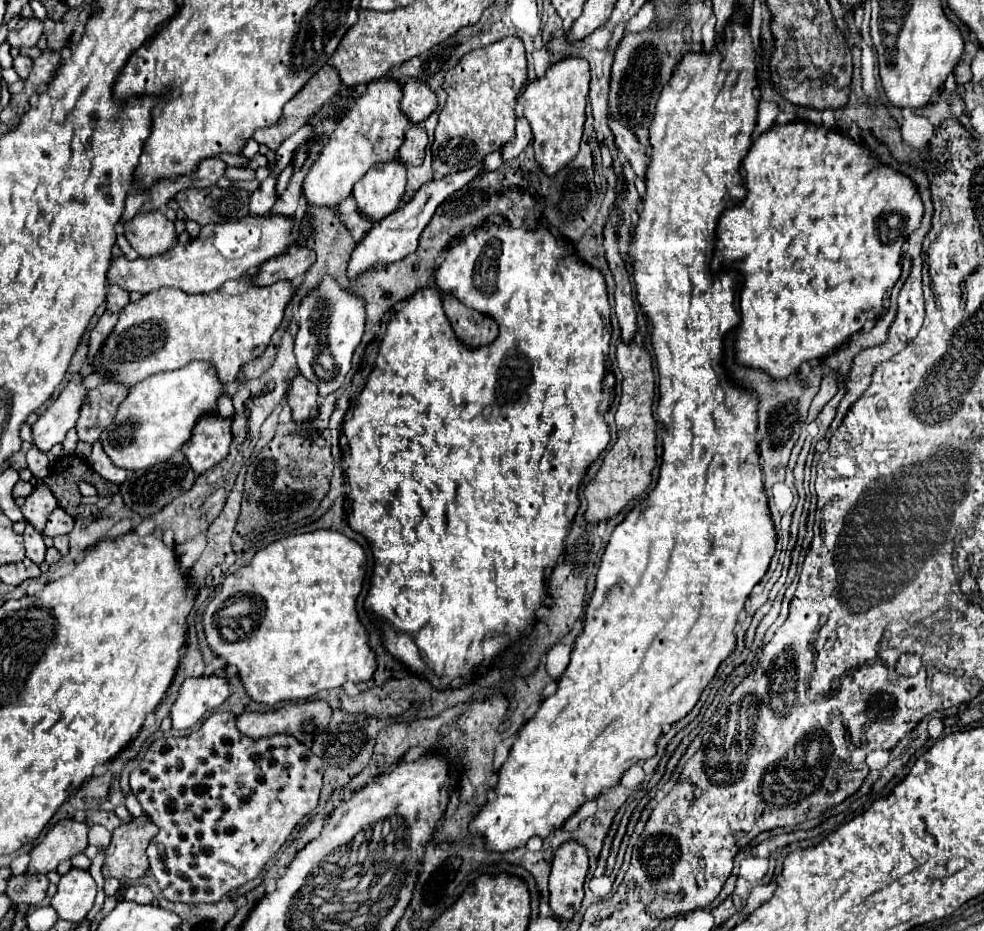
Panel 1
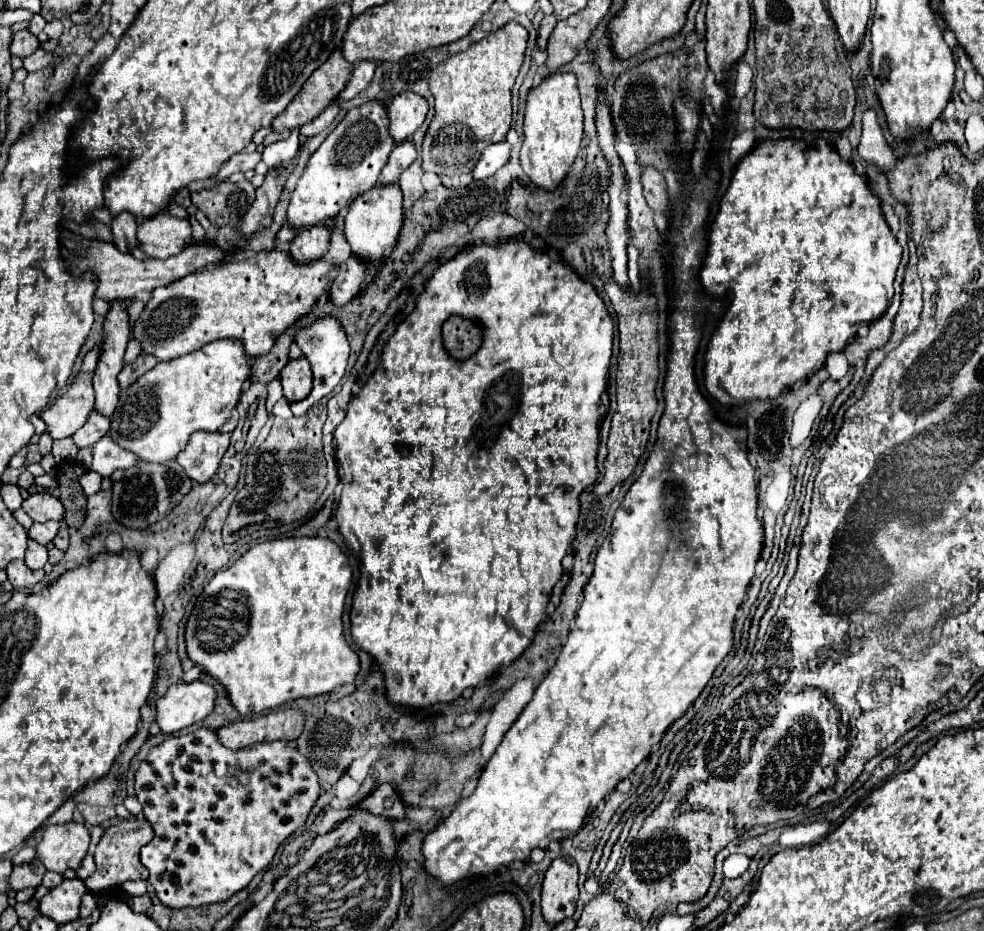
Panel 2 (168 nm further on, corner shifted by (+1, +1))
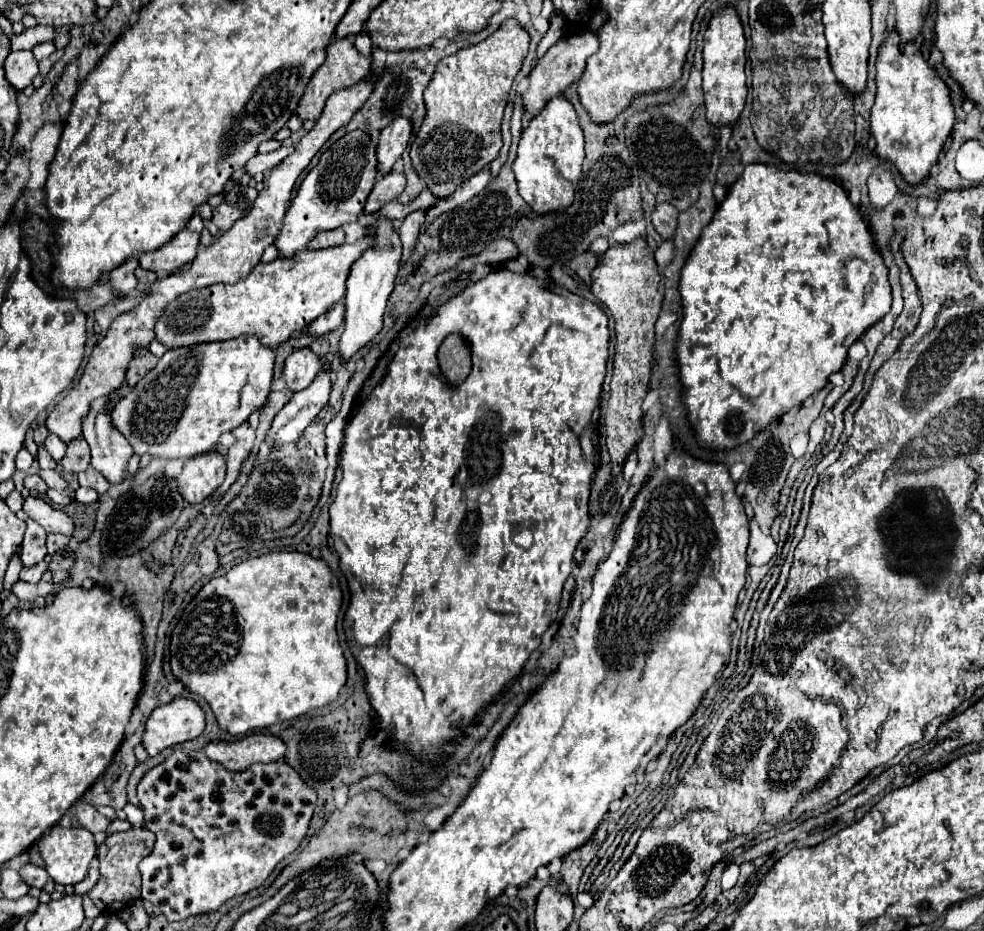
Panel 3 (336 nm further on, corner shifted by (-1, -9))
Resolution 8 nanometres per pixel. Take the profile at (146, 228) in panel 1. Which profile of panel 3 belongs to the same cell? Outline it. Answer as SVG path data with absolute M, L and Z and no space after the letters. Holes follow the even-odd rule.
M184 229L180 235L176 235L176 239L170 239L164 247L160 247L160 251L148 251L148 255L140 255L140 265L156 273L174 273L182 265L194 261L198 241L200 233Z

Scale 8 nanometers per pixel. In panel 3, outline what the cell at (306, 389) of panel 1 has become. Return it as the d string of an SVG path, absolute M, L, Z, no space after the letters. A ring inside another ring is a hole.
M298 349L294 351L284 365L284 381L286 389L292 393L304 391L314 379L320 369L320 357L314 355L310 349Z

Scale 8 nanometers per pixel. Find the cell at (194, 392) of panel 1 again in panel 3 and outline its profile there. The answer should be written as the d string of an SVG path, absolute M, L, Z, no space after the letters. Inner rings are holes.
M238 337L228 343L204 343L204 347L186 347L184 351L166 351L158 367L142 377L136 387L120 399L112 413L112 423L128 439L136 455L152 455L162 459L190 459L210 451L222 433L242 425L252 411L266 403L274 373L274 349L264 347L258 339ZM170 395L184 395L178 403L180 413L174 417L170 409Z

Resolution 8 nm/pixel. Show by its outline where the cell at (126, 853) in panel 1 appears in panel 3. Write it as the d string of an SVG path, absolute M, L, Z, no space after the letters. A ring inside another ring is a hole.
M132 827L128 831L108 835L104 839L104 843L98 847L96 855L98 855L98 861L100 861L100 879L98 879L96 887L88 891L88 897L94 901L94 905L104 915L118 913L128 903L132 903L134 899L140 897L142 879L140 879L138 863L152 851L152 847L154 847L154 835L146 827Z

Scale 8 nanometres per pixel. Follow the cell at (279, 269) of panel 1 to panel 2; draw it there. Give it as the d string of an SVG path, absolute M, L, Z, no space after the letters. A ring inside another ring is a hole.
M316 225L300 231L290 243L290 255L296 261L312 261L322 257L330 247L332 231L326 225Z

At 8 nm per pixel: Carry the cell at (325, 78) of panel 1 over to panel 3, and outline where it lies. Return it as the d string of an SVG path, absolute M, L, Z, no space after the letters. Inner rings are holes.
M334 39L332 45L328 47L328 63L324 63L324 67L320 67L320 71L316 71L316 79L312 79L312 83L308 83L308 91L304 91L304 99L300 99L300 107L296 107L296 115L300 117L300 121L318 121L328 97L334 91L346 89L356 85L360 79L364 79L370 73L370 59L362 57L358 53L358 49L348 41L348 39Z

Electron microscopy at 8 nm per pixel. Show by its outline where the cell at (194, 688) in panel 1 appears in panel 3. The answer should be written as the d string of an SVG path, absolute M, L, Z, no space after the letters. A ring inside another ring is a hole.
M178 697L156 707L150 713L144 731L144 747L148 755L154 757L172 745L198 737L206 727L204 717L202 707L194 699L186 697Z

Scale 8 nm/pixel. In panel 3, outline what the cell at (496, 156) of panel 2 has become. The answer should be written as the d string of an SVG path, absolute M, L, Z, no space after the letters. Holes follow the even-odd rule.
M484 169L484 171L476 173L472 179L464 181L464 185L460 185L448 199L444 199L444 201L440 201L436 207L430 207L430 209L428 209L426 221L432 221L432 219L438 217L440 213L444 213L444 211L448 211L448 209L454 209L454 207L470 201L474 195L478 195L482 189L488 187L488 183L492 181L492 177L494 177L494 175L490 173L490 169Z

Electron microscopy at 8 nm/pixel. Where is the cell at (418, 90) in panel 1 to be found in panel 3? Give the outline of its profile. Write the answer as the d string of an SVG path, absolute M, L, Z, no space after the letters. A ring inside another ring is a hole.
M398 117L388 127L382 129L378 141L378 159L382 175L388 173L396 163L396 159L404 153L410 137L412 137L412 121L406 117Z

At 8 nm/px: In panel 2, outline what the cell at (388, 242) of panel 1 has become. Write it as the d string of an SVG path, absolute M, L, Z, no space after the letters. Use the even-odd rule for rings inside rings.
M350 257L346 263L342 263L338 267L338 275L332 281L330 291L328 291L330 301L338 307L350 303L358 295L360 285L364 283L366 275L368 275L366 265L362 261L358 261L356 257Z

